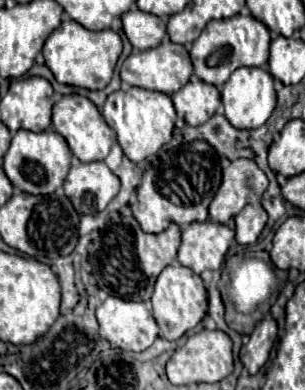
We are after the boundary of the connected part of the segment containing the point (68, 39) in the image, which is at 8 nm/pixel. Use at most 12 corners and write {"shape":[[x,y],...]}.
{"shape":[[75,20],[43,46],[45,64],[61,84],[103,90],[121,36],[93,32]]}

